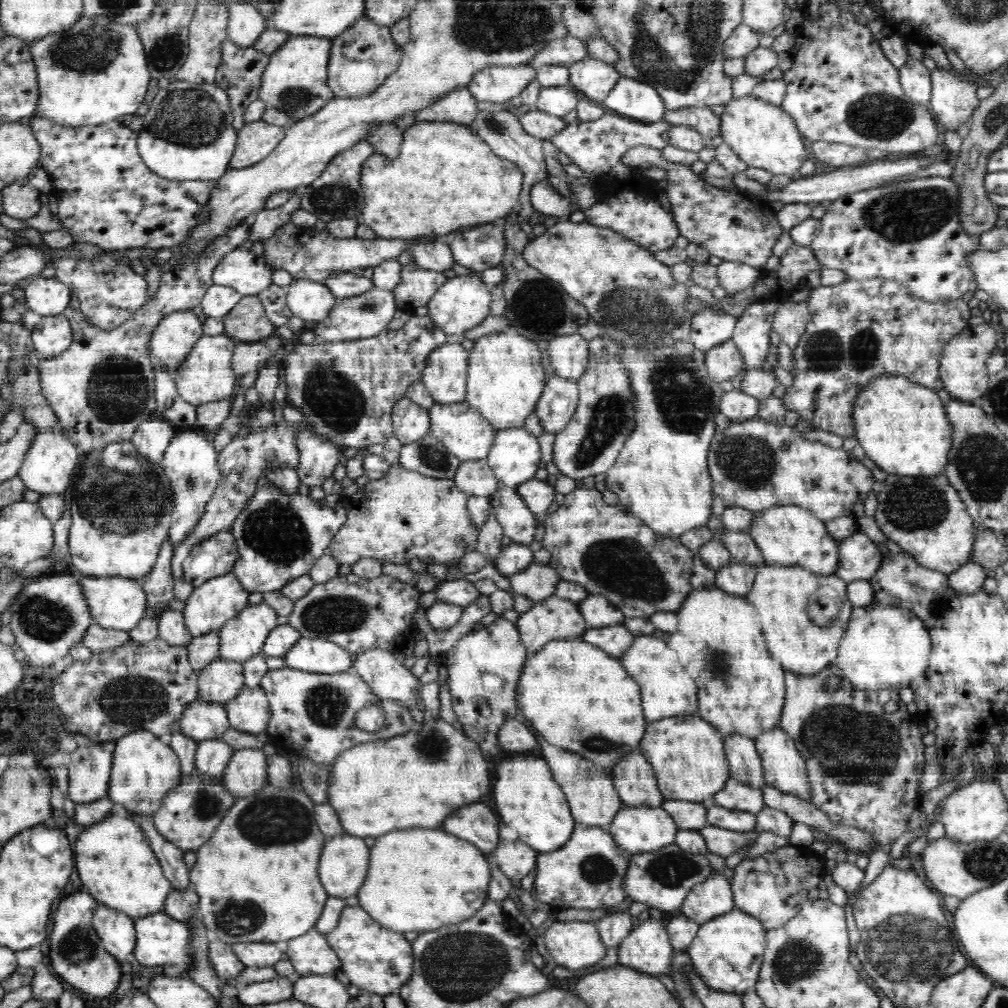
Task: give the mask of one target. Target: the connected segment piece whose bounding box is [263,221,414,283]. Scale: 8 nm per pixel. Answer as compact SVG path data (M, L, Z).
M288 221L277 228L270 238L264 239L263 245L263 256L271 269L286 270L294 279L324 283L324 280L328 280L336 272L360 272L385 260L396 259L402 251L412 247L414 242L400 242L397 238L387 240L379 236L374 240L356 237L339 239L326 230L318 232L314 227L296 226L292 221Z

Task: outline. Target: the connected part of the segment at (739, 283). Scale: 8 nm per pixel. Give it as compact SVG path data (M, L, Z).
M722 261L716 266L718 285L723 286L730 294L748 288L762 276L762 269L746 263Z

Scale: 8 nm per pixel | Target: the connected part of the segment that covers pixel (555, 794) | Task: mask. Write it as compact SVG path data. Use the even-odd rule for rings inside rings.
M518 754L504 760L496 768L496 782L492 798L498 802L499 818L520 834L519 840L538 854L552 853L562 848L577 825L561 786L552 780L548 761L544 758L518 758Z

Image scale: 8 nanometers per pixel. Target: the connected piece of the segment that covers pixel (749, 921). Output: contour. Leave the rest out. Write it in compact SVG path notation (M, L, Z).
M739 909L700 925L697 938L686 948L697 976L706 986L724 993L742 995L754 989L760 977L767 946L767 930L762 922Z

